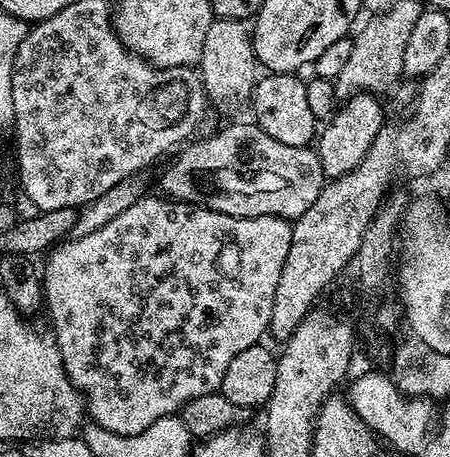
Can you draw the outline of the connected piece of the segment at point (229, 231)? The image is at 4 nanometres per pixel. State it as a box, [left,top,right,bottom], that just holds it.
[42,195,292,436]

